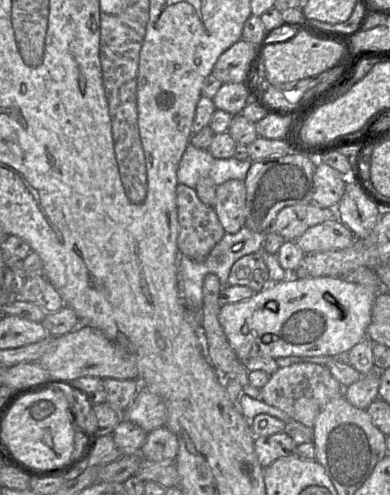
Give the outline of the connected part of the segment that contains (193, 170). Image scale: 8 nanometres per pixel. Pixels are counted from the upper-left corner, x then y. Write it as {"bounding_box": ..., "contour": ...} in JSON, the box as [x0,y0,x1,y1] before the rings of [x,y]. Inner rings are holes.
{"bounding_box":[177,144,252,189],"contour":[[[189,144],[177,168],[177,180],[180,184],[195,189],[201,177],[209,177],[216,186],[231,180],[245,180],[252,160],[215,158],[207,149],[199,149]]]}

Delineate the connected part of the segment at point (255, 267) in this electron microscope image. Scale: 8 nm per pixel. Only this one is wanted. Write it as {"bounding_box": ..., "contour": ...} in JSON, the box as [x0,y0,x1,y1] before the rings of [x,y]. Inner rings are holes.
{"bounding_box":[228,250,269,293],"contour":[[[262,250],[237,260],[228,277],[228,285],[247,286],[255,293],[260,292],[269,284],[269,270],[263,259]]]}

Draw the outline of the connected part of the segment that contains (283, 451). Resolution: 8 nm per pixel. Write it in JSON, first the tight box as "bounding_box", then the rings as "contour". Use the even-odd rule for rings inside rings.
{"bounding_box":[254,432,297,469],"contour":[[[286,432],[255,437],[254,449],[261,466],[266,469],[278,458],[296,453],[297,443]]]}

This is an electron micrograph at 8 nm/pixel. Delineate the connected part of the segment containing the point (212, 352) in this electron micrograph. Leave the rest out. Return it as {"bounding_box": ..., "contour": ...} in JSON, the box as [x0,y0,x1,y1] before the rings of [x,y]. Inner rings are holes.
{"bounding_box":[200,274,261,400],"contour":[[[207,274],[203,282],[200,313],[200,325],[207,342],[207,358],[219,374],[236,379],[241,384],[244,394],[261,400],[260,389],[249,383],[248,370],[235,355],[219,322],[220,291],[221,285],[217,275]]]}

